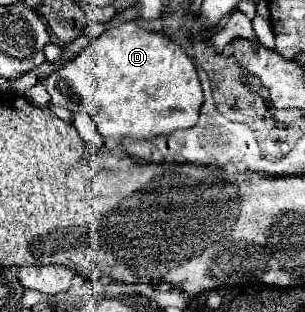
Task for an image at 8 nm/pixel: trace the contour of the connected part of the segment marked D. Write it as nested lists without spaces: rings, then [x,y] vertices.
[[[123,23],[93,39],[65,67],[45,79],[51,103],[91,117],[109,149],[123,149],[123,139],[153,139],[189,129],[199,119],[203,91],[197,69],[171,39]]]

